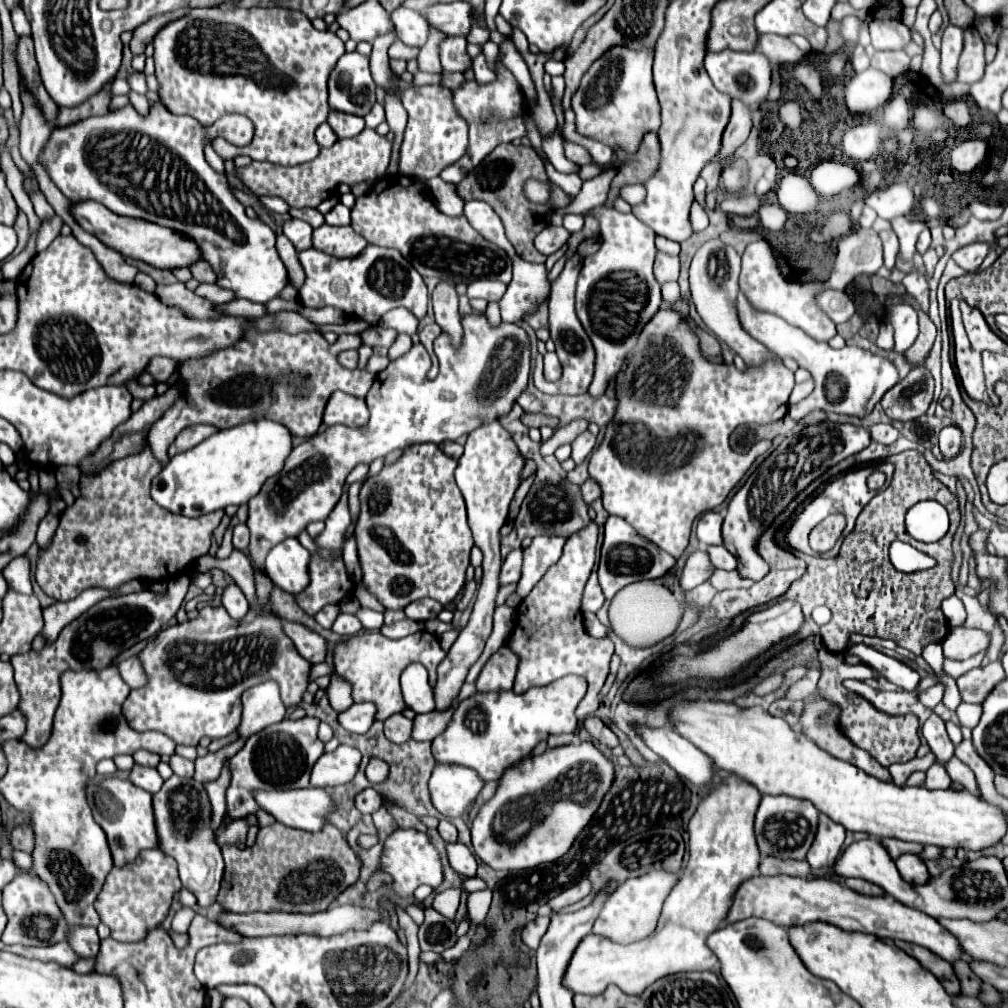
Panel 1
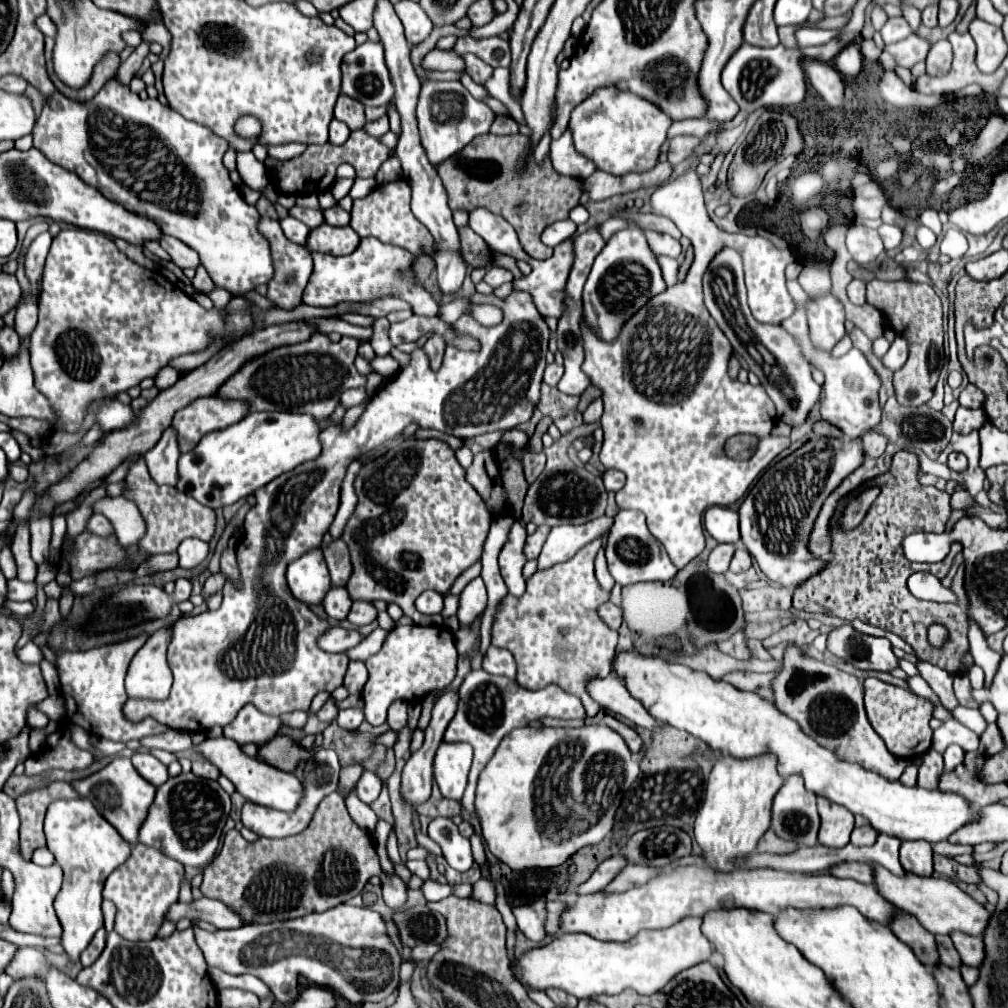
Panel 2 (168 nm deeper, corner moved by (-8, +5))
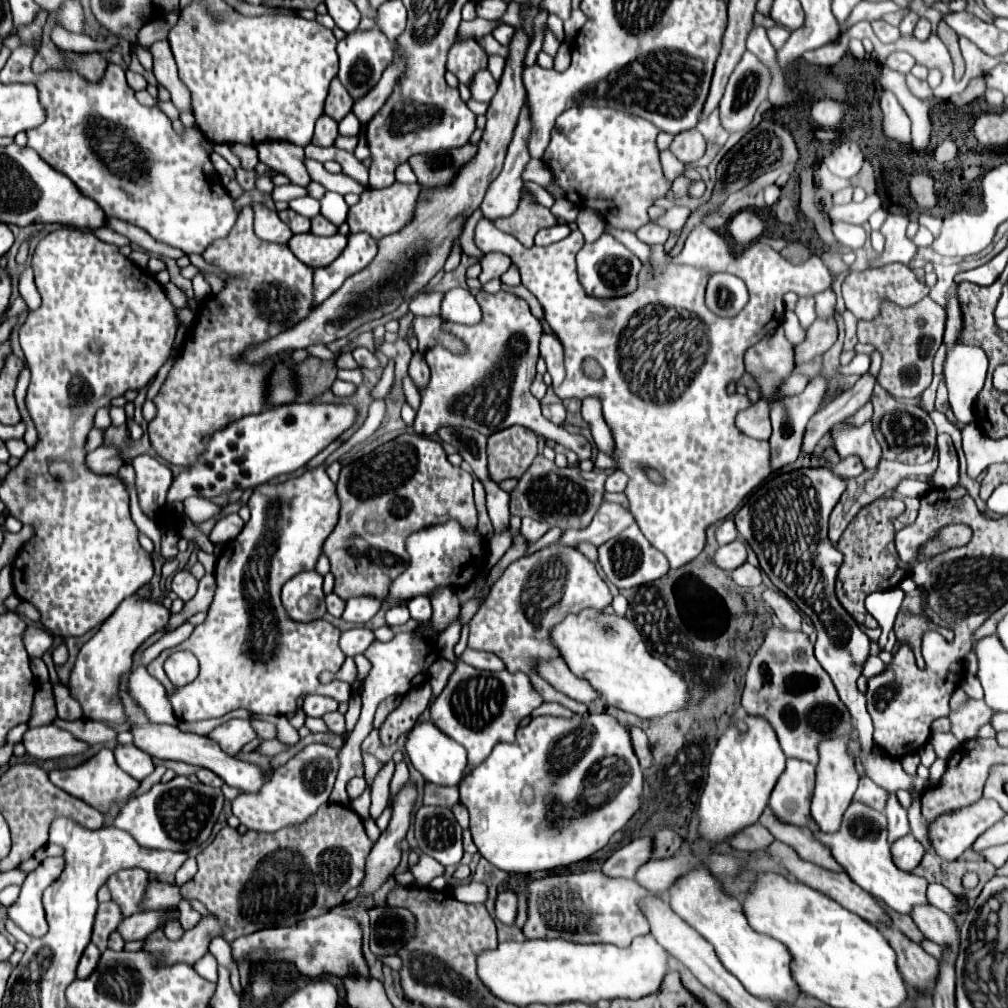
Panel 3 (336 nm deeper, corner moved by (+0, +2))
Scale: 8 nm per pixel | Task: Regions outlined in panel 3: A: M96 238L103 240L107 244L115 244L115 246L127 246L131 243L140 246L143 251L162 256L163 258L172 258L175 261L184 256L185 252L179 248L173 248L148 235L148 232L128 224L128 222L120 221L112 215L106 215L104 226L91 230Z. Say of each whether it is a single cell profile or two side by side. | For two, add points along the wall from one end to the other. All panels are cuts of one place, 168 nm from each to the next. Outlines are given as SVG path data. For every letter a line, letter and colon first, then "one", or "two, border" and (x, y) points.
A: two, border (104, 226), (121, 233), (130, 243)

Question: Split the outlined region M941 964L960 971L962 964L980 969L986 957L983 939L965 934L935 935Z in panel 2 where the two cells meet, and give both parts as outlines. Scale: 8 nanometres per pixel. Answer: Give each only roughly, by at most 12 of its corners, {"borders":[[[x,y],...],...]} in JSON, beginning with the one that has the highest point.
{"borders":[[[959,933],[951,939],[964,965],[982,967],[983,939]],[[935,935],[941,964],[960,971],[962,958],[949,935]]]}

